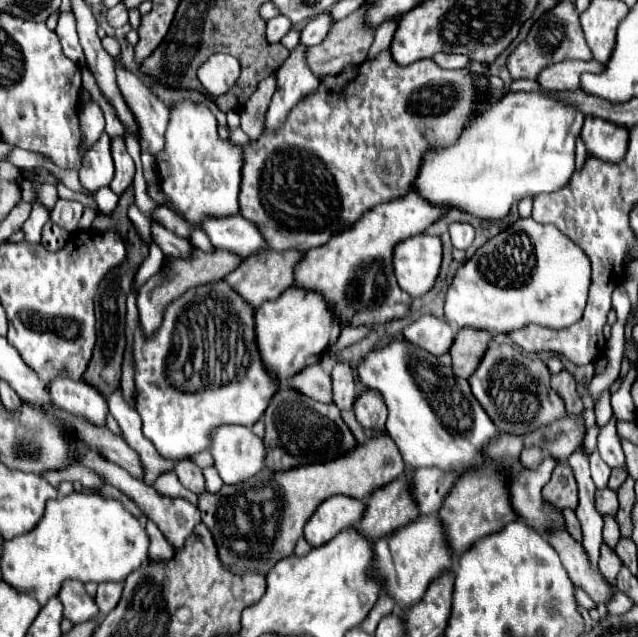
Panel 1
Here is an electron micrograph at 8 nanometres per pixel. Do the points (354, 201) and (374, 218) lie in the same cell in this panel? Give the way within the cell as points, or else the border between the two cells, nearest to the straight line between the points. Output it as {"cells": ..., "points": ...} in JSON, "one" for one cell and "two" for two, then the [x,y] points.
{"cells":"two","points":[[335,237],[345,231],[345,229],[352,227],[369,209],[373,209],[373,207],[381,203],[388,203],[406,194]]}

